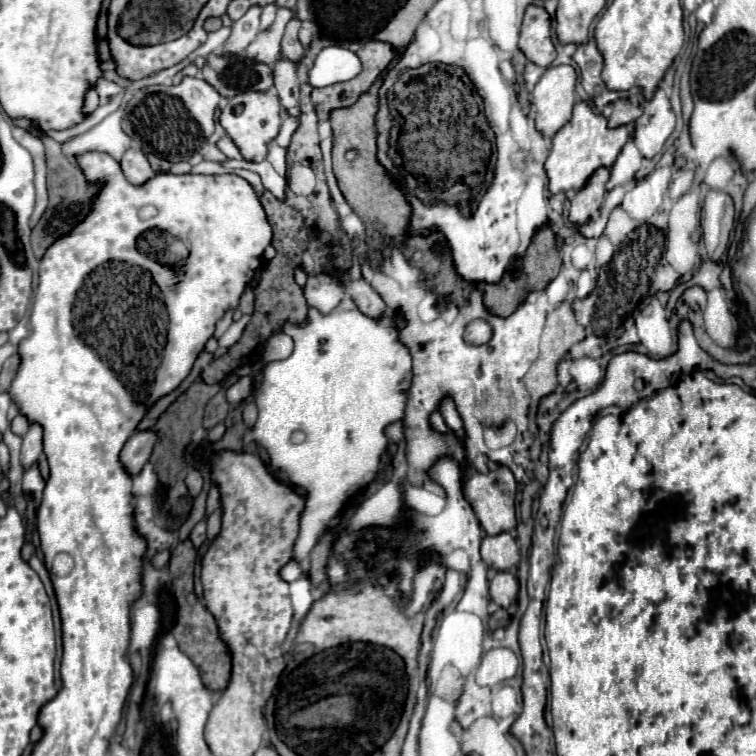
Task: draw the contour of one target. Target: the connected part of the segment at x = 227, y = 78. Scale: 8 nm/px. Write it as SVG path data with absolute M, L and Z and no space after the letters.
M208 55L202 79L222 97L234 97L246 91L266 91L272 87L272 67L238 55Z

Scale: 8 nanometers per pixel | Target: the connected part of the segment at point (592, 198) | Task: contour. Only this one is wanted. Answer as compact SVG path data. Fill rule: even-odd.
M600 167L590 175L586 185L572 199L572 205L570 205L570 221L572 223L582 225L582 223L586 223L590 219L590 215L596 209L600 209L600 205L602 205L602 201L606 197L608 177L610 177L608 167Z

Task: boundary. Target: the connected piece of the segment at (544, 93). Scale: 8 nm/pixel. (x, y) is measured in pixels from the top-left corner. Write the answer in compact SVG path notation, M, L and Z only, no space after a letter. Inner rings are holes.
M570 65L548 67L532 89L532 103L538 109L536 129L544 137L552 137L572 117L576 103L576 71Z

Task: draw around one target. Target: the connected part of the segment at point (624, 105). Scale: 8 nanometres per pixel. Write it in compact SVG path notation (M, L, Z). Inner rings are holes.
M616 101L612 105L612 115L608 119L608 125L610 127L620 127L620 125L636 121L640 115L642 115L640 105L632 105L630 101Z

